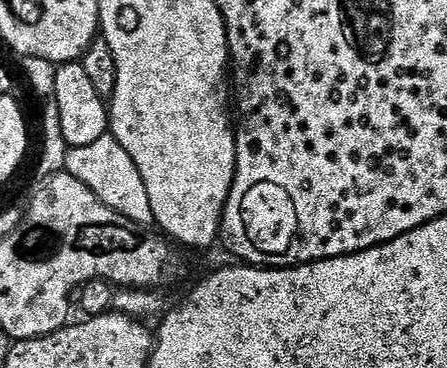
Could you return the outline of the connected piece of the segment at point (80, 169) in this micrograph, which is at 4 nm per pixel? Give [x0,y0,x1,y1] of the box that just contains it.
[64,133,154,228]

